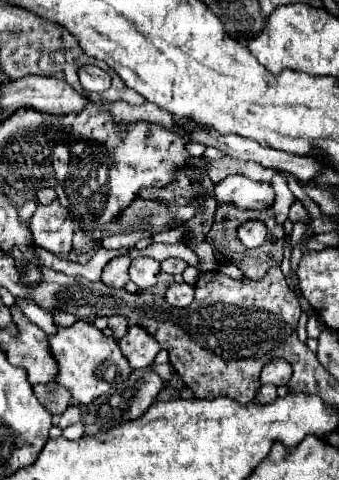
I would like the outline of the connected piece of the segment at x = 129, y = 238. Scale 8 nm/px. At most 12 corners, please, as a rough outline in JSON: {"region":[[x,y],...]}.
{"region":[[118,232],[102,240],[106,250],[134,248],[148,232]]}

